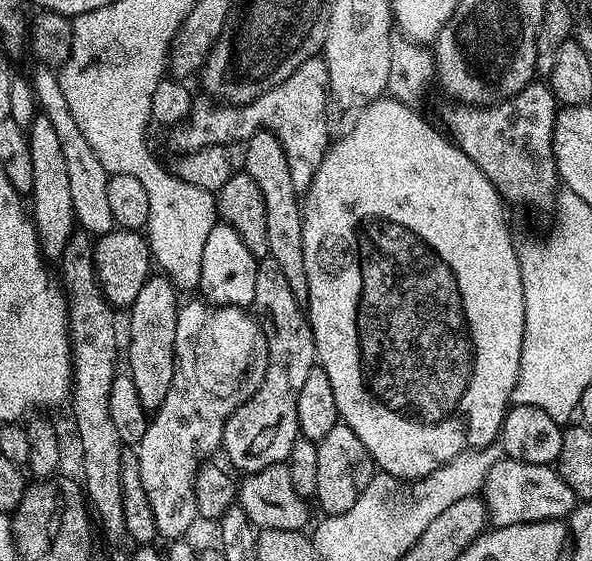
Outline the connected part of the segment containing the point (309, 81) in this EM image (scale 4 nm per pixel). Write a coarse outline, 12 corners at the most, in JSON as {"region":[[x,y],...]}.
{"region":[[306,59],[250,104],[202,97],[173,128],[181,152],[268,129],[297,194],[328,153],[328,68]]}

